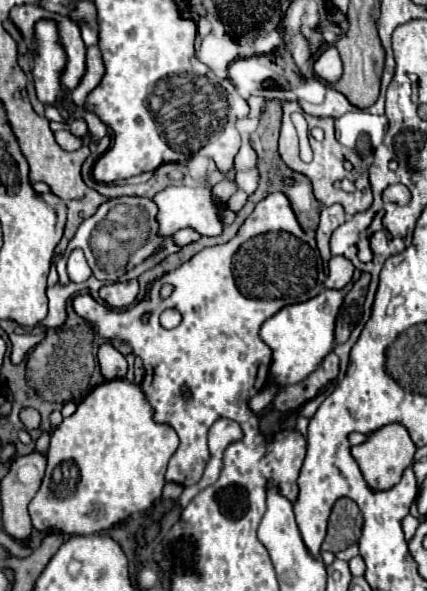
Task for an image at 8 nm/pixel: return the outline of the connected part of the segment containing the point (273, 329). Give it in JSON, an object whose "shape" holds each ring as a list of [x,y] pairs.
{"shape":[[[325,289],[315,299],[285,307],[261,327],[261,339],[273,351],[271,377],[277,385],[299,383],[307,379],[335,347],[335,319],[343,303],[341,291]]]}

